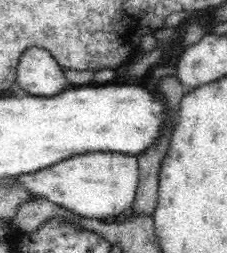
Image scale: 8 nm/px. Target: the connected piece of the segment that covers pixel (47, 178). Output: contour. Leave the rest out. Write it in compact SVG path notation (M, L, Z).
M97 151L69 156L59 163L23 174L17 177L17 183L23 185L27 193L49 200L65 210L86 215L88 219L104 220L109 216L120 216L131 206L139 178L137 157L122 152Z

